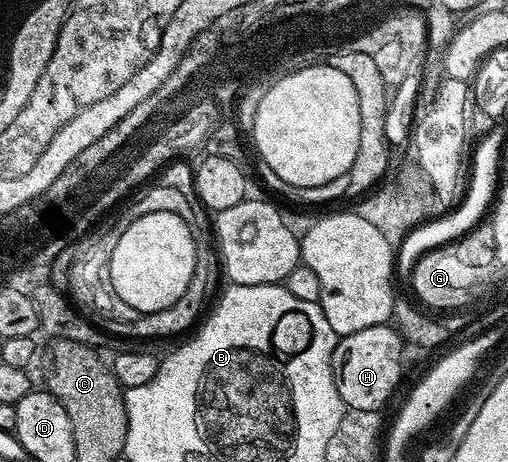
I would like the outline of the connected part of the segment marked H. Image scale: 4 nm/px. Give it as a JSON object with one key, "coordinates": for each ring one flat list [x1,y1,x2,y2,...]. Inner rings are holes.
{"coordinates":[[382,323,361,329,338,340,335,353,335,384,344,408,351,411,376,411,387,403,403,375,405,340,394,326]]}

